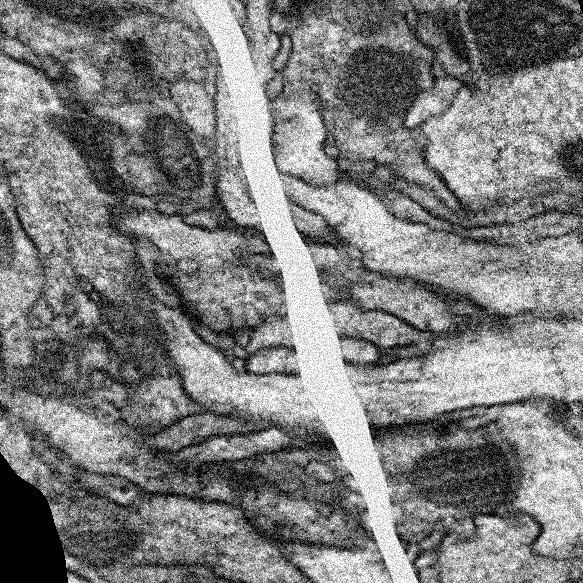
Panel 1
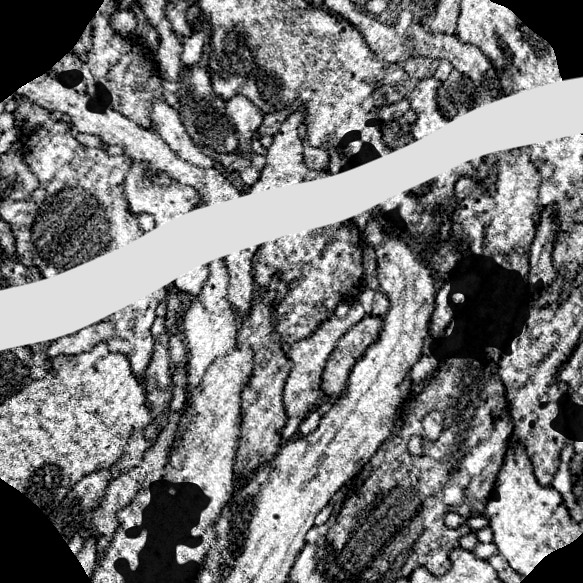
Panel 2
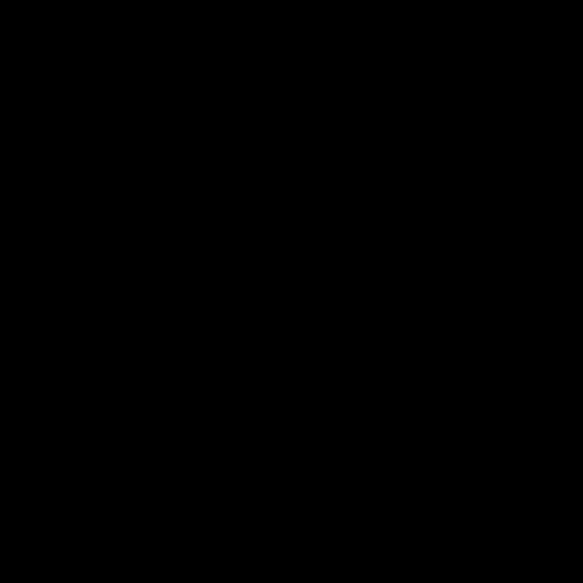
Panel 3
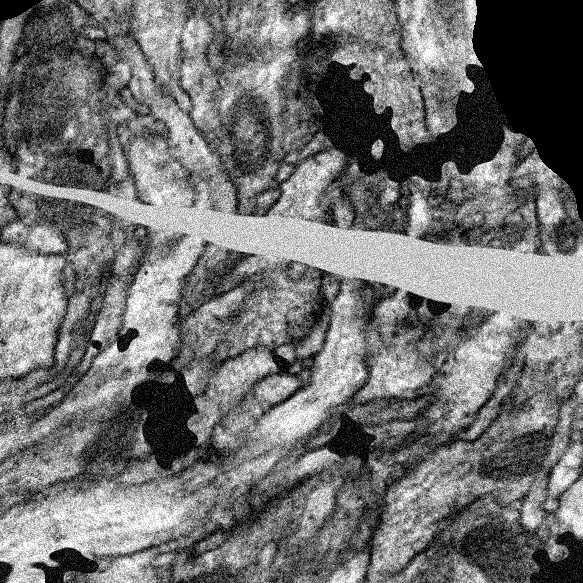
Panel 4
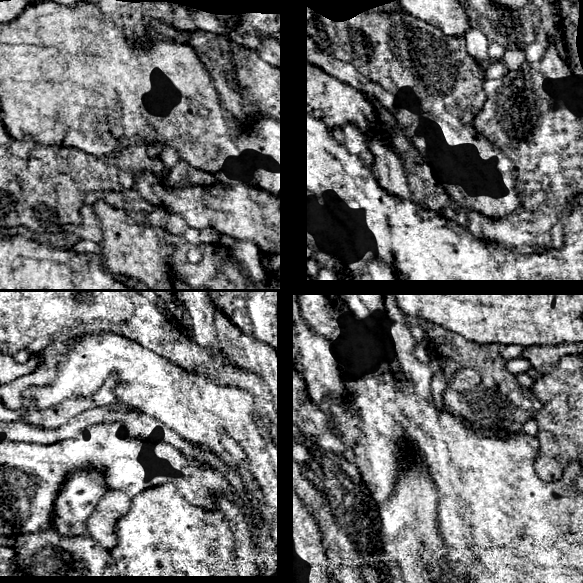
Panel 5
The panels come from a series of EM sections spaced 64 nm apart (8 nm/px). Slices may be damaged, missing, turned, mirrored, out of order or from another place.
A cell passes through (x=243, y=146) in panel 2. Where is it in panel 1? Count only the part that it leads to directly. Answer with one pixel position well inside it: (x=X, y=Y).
(x=144, y=182)

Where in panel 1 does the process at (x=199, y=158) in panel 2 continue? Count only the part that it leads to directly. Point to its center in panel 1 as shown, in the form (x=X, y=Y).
(x=196, y=108)

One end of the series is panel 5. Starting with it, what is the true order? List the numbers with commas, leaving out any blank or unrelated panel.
5, 4, 1, 2

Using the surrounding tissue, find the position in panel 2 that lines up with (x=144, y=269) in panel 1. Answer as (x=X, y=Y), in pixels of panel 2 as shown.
(x=330, y=143)

